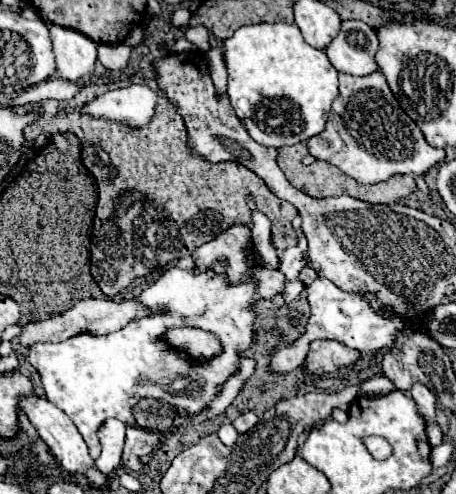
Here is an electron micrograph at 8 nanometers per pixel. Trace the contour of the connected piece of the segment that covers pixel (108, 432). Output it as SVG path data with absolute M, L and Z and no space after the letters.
M114 418L107 419L97 431L99 437L102 455L96 459L96 467L104 473L110 475L116 471L120 459L122 459L123 448L125 444L126 426Z

